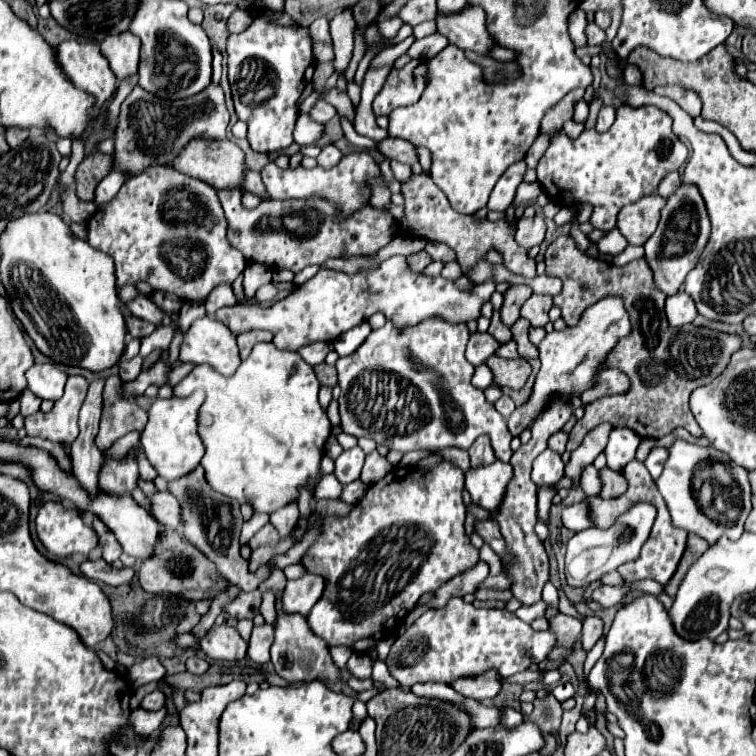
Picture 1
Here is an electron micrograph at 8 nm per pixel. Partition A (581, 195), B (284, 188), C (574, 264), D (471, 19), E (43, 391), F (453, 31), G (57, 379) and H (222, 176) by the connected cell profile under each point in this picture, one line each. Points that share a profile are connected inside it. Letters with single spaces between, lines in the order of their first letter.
A
B
C
D F
E G
H

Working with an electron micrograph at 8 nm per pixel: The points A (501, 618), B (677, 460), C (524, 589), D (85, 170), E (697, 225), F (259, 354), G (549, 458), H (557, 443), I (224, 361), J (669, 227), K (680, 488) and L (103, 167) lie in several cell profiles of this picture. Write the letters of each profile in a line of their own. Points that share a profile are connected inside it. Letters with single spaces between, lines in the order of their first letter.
A
B K
C
D L
E J
F
G
H
I

